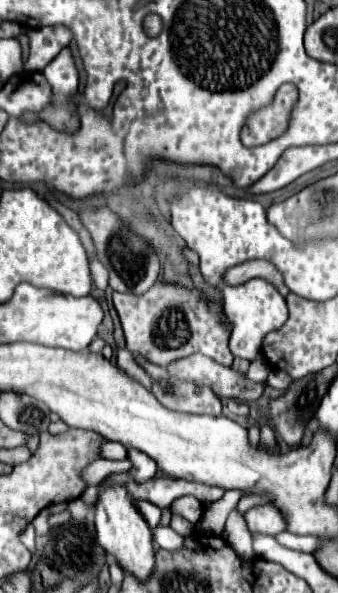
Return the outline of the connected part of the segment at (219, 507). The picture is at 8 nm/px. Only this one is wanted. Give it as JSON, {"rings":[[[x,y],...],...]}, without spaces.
{"rings":[[[226,491],[222,499],[218,499],[206,509],[200,523],[196,525],[198,531],[208,535],[220,535],[224,529],[224,521],[227,520],[230,512],[237,506],[238,499],[242,497],[240,491]]]}

